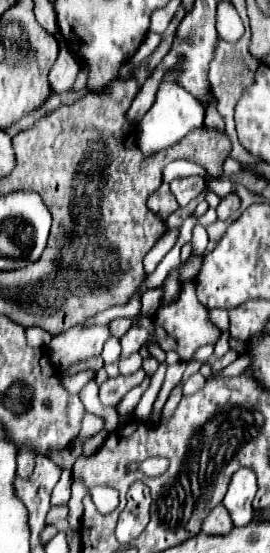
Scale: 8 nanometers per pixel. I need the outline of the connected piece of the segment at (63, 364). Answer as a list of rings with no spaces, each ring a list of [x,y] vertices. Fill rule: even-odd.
[[[75,325],[73,329],[67,329],[65,333],[53,337],[49,343],[49,357],[59,371],[65,371],[83,359],[101,355],[107,337],[109,329],[105,325]]]

